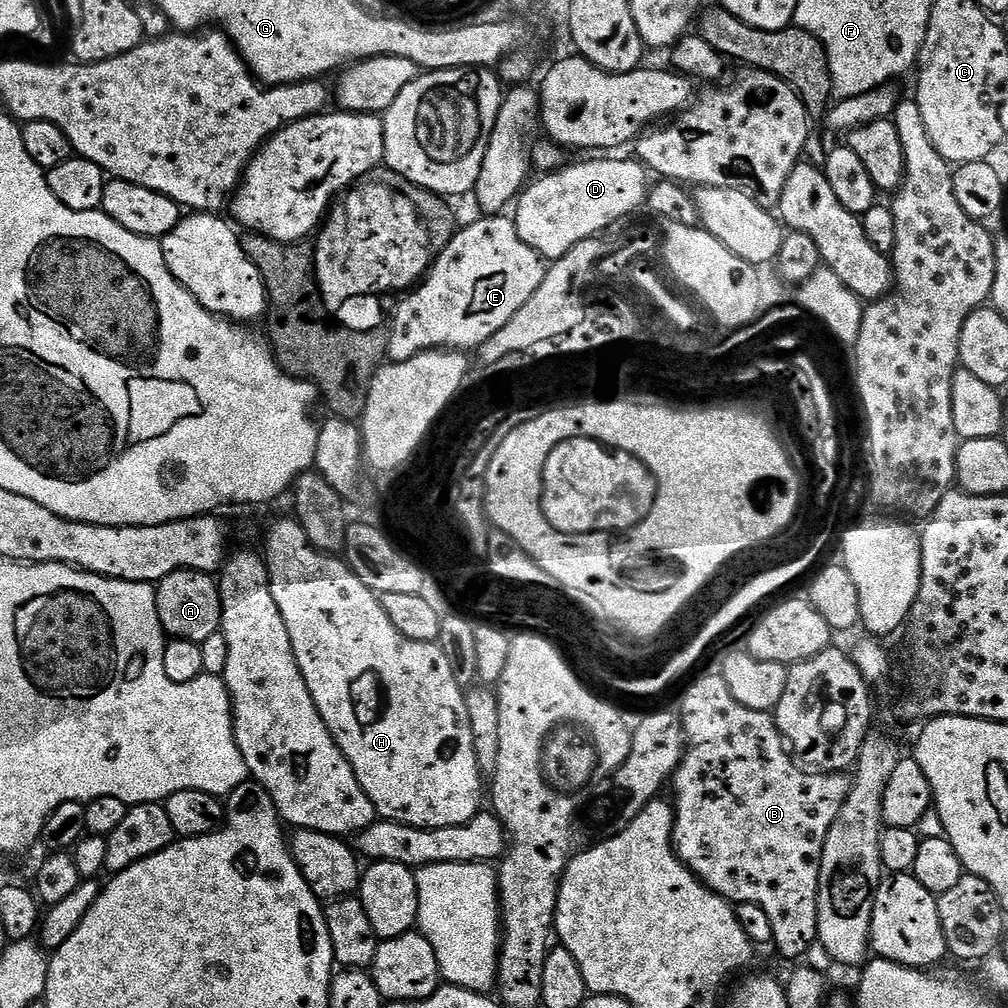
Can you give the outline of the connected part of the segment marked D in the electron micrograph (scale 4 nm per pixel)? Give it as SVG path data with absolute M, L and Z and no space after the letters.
M584 160L581 164L569 163L554 172L541 175L541 180L533 179L514 204L518 238L522 238L522 242L526 242L526 246L530 246L545 261L555 262L571 248L578 246L578 242L607 233L624 217L633 215L639 209L636 208L639 204L641 207L645 203L650 176L643 164L632 160Z

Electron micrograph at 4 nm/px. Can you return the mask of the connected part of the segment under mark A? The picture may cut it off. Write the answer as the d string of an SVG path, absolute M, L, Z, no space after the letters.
M183 568L181 572L159 580L155 590L160 625L169 637L201 645L215 632L221 631L220 585L209 573L191 572L189 568Z

